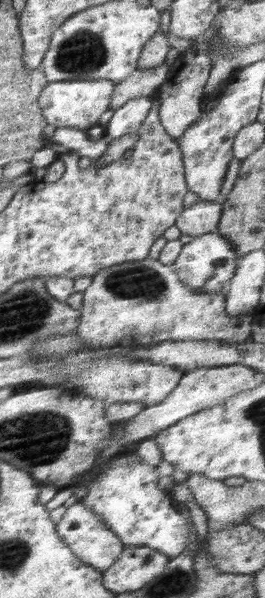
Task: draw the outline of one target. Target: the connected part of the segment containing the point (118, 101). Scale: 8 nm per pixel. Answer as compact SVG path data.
M166 62L153 69L144 69L143 71L134 71L126 80L116 85L110 108L112 110L123 107L131 99L140 96L150 96L155 93L170 74L171 67Z

